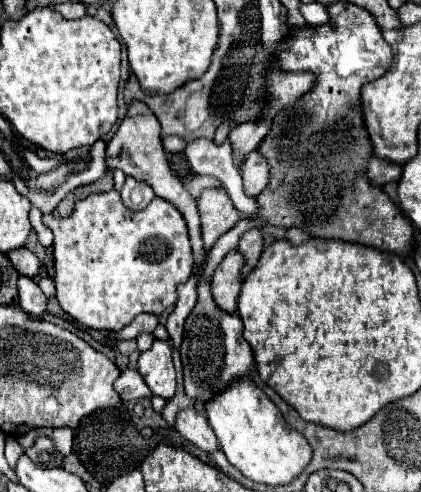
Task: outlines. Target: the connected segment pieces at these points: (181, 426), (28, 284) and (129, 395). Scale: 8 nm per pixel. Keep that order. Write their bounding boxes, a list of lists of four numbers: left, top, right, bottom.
[[175,408,219,452],[17,276,47,316],[113,370,151,402]]

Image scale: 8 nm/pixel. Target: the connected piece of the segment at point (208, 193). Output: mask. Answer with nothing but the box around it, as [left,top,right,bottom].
[199,188,243,248]

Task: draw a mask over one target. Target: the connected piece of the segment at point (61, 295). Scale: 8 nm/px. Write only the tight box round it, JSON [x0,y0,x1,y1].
[43,190,193,330]

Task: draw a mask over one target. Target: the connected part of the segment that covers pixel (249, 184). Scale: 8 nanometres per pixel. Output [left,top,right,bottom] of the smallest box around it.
[241,150,269,196]

